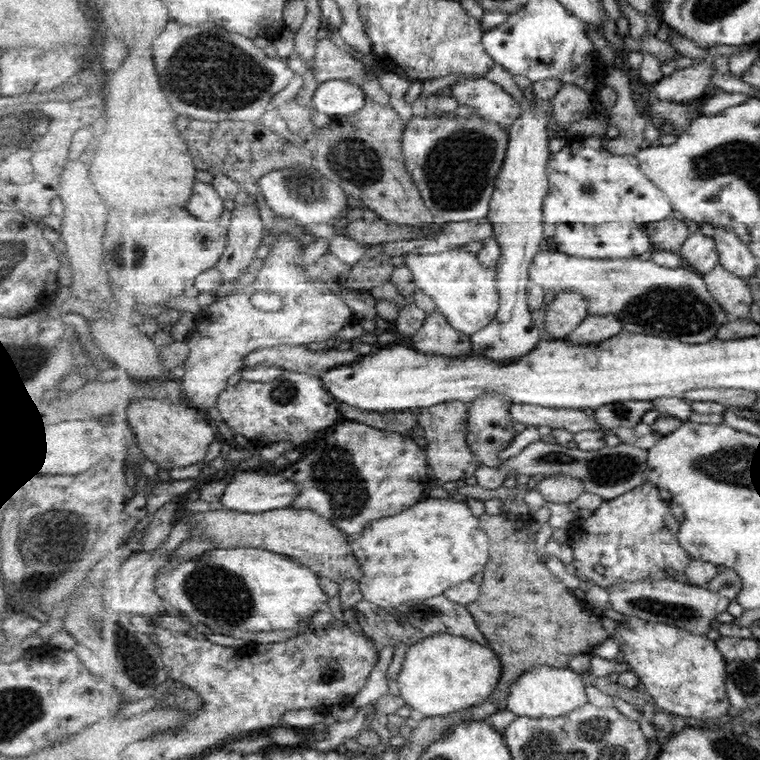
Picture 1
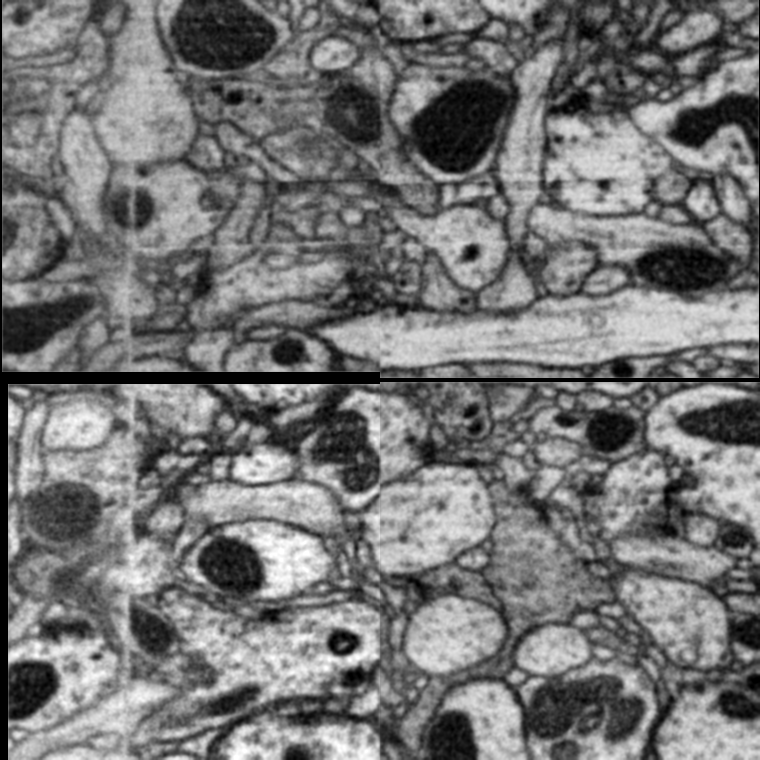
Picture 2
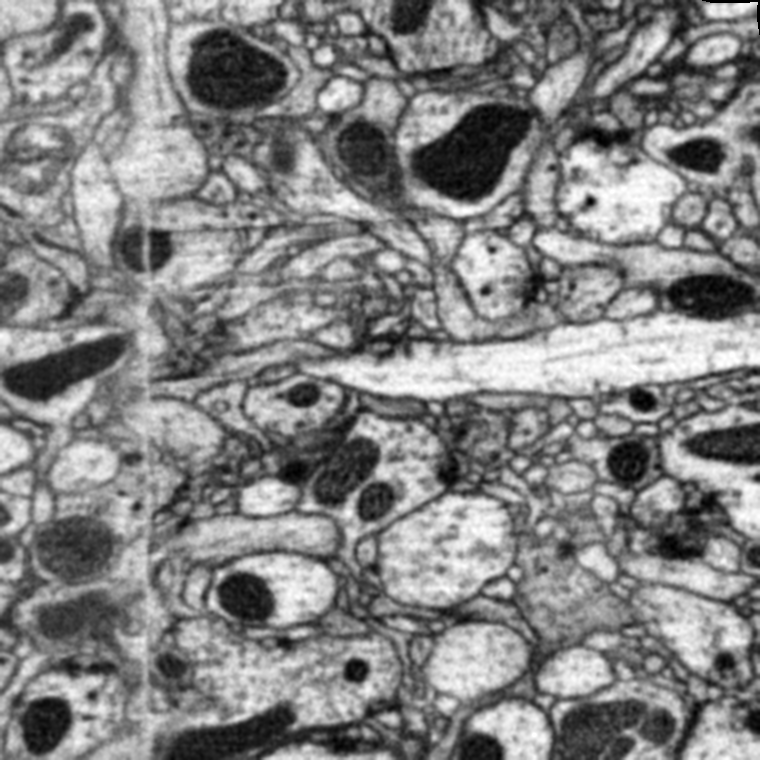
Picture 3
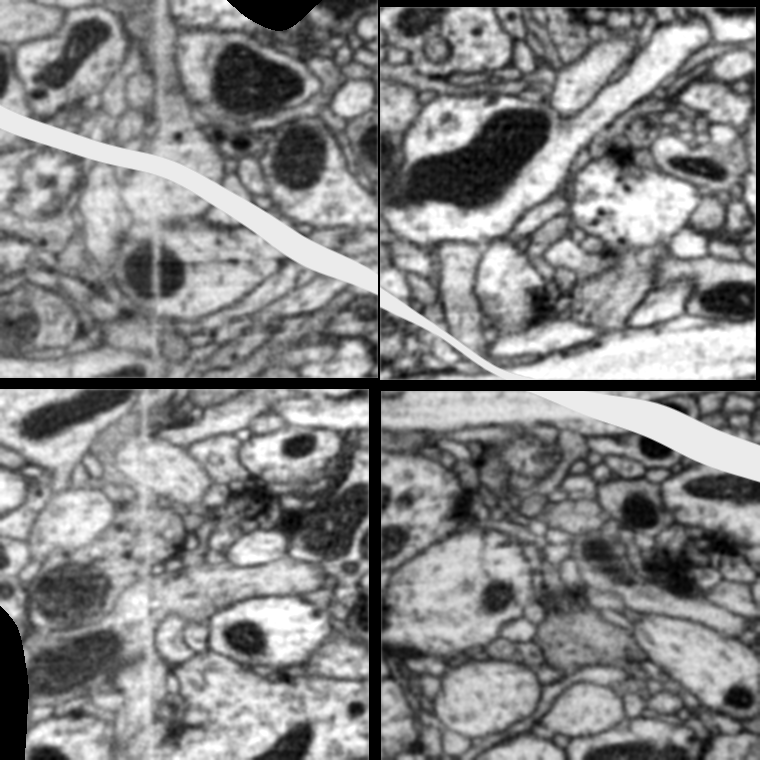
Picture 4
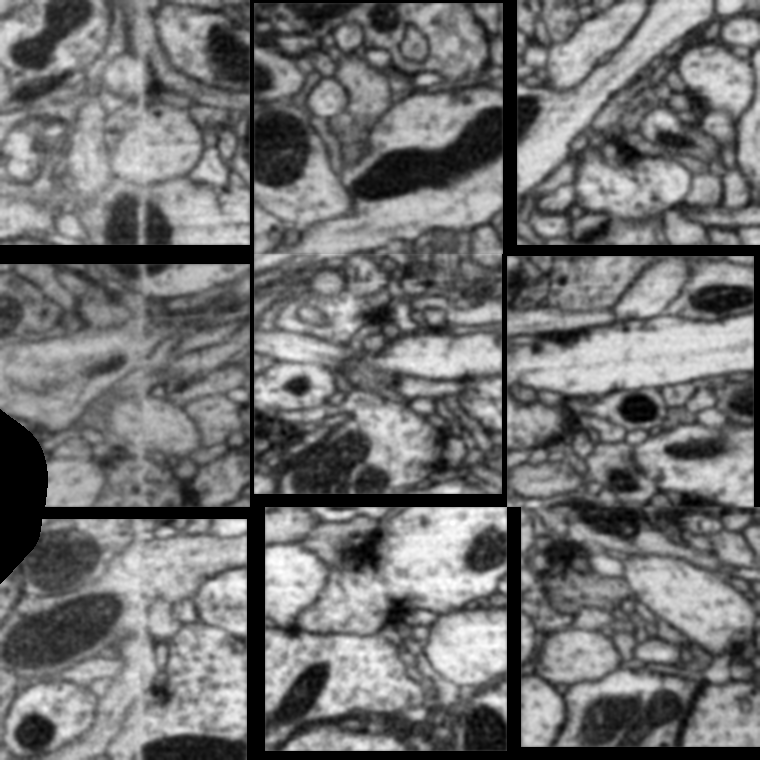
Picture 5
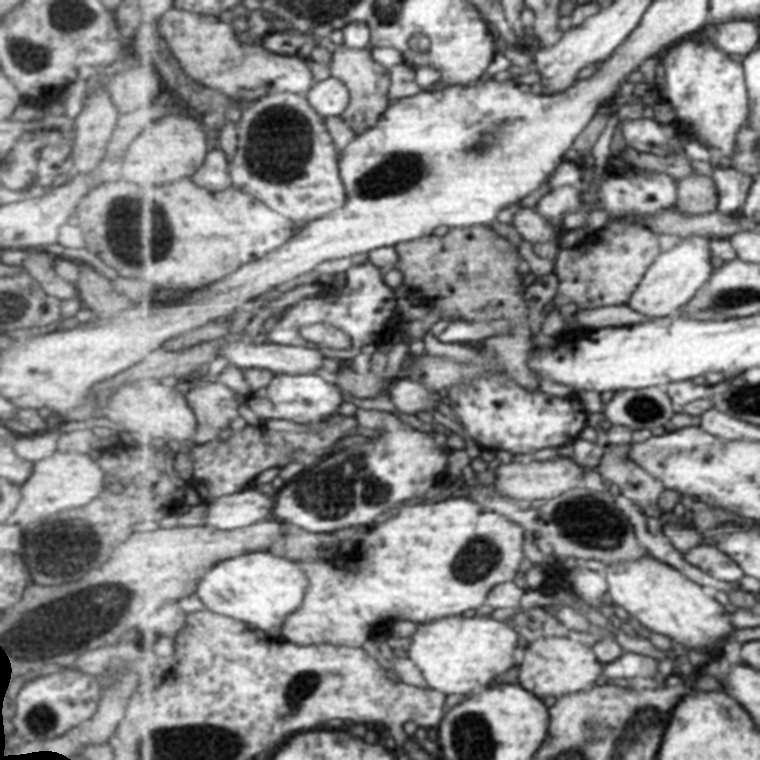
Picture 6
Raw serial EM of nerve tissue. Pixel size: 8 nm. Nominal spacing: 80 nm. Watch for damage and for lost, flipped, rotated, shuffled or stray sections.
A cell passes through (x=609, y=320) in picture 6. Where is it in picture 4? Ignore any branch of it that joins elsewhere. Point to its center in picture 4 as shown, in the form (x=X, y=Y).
(x=548, y=337)

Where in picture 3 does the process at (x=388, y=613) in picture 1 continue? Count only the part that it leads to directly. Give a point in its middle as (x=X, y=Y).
(x=484, y=608)

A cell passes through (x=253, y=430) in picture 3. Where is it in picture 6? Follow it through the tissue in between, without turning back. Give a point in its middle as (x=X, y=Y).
(x=215, y=405)

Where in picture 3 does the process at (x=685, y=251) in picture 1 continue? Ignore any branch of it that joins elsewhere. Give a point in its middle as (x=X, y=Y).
(x=721, y=224)

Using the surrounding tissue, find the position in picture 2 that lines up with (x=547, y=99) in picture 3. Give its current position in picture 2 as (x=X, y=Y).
(x=534, y=70)

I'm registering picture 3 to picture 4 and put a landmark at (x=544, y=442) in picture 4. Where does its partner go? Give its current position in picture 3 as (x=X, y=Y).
(x=529, y=406)

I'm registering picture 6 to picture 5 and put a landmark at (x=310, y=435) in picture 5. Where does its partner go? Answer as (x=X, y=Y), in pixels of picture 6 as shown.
(x=315, y=448)

